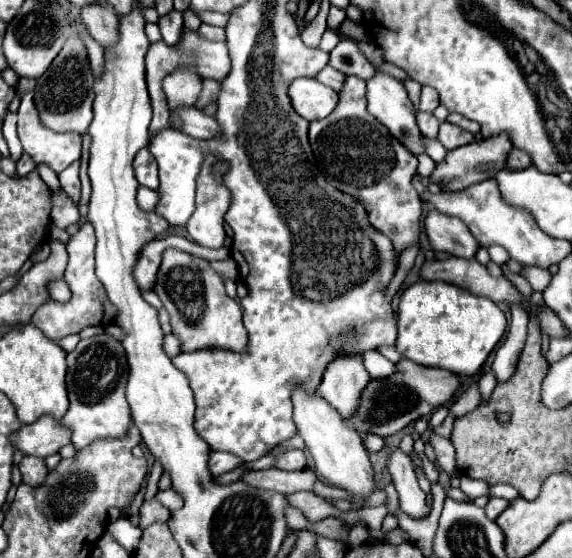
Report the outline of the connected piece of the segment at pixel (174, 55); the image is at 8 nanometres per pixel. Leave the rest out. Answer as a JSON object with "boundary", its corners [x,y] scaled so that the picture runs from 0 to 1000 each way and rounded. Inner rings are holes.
{"boundary":[[[323,57],[316,75],[309,75],[306,82],[285,79],[285,72],[260,82],[257,100],[253,100],[253,125],[257,125],[257,158],[260,158],[260,172],[264,172],[264,186],[267,186],[267,215],[260,222],[264,244],[271,244],[274,237],[281,237],[288,229],[299,229],[299,222],[295,222],[295,208],[299,204],[295,204],[295,190],[292,190],[292,179],[288,179],[281,151],[285,151],[288,136],[302,133],[309,122],[320,122],[320,118],[341,122],[344,133],[355,136],[355,140],[390,143],[393,133],[400,129],[400,118],[404,118],[393,75],[369,75],[369,72],[351,68],[344,57]]]}

